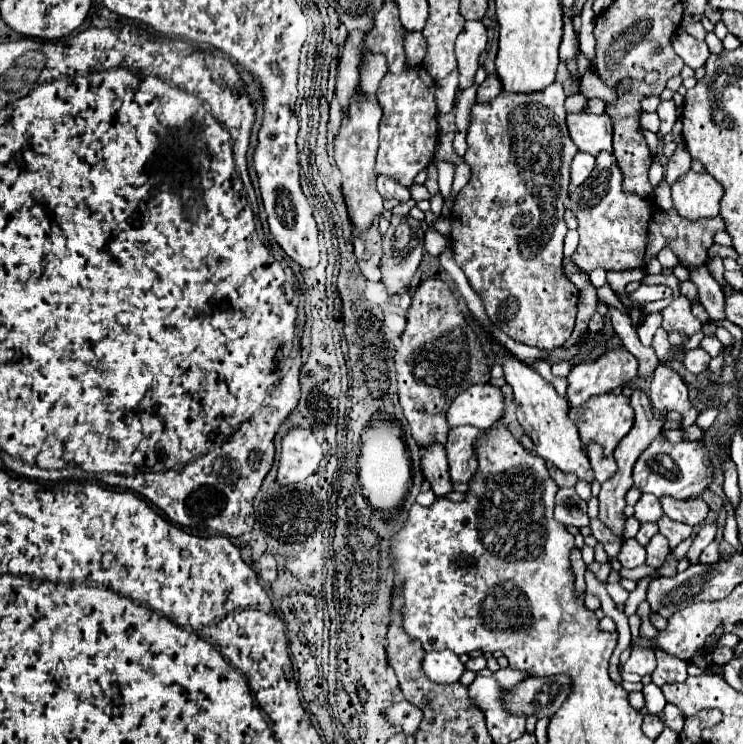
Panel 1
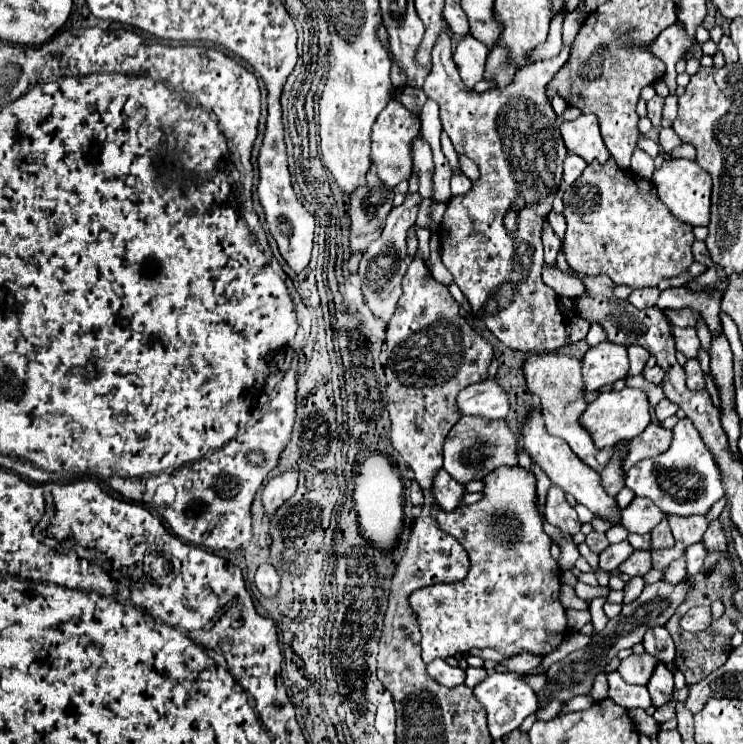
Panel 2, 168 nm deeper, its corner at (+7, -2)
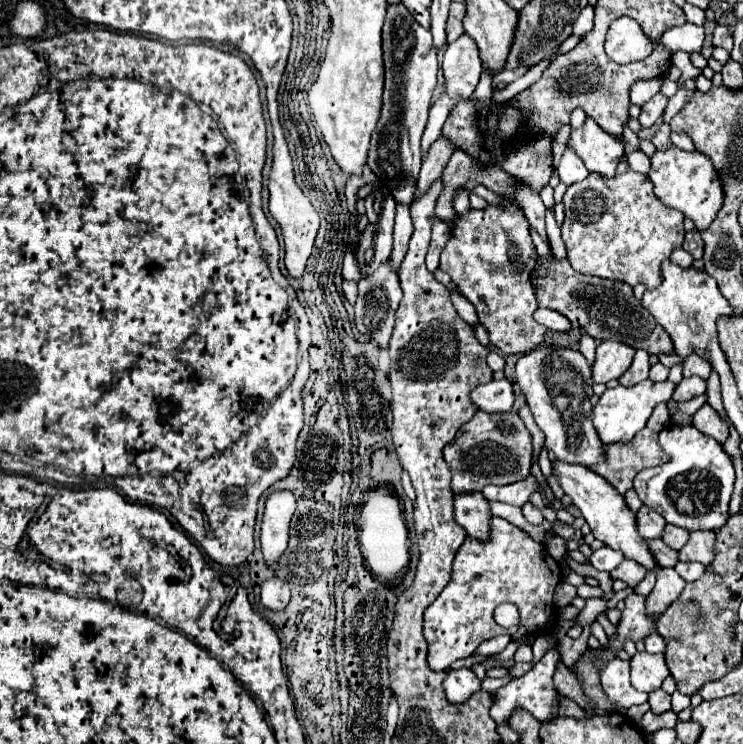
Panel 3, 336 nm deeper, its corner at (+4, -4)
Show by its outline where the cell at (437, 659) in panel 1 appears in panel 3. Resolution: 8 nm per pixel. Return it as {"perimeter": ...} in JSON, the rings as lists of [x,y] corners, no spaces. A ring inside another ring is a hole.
{"perimeter":[[[461,668],[461,670],[449,670],[443,686],[445,696],[451,704],[463,704],[465,700],[469,700],[469,696],[481,690],[481,680],[475,676],[471,668]]]}

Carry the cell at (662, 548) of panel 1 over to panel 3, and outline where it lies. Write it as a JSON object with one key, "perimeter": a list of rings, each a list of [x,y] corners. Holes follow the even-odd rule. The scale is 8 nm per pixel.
{"perimeter":[[[625,560],[623,564],[619,564],[615,570],[610,572],[610,575],[613,580],[622,580],[629,588],[635,588],[643,580],[645,568],[633,560]]]}

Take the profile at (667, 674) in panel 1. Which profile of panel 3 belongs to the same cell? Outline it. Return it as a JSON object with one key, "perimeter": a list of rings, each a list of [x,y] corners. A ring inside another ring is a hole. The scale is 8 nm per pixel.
{"perimeter":[[[655,690],[649,694],[649,704],[655,714],[663,714],[663,712],[671,710],[671,696],[663,690]]]}

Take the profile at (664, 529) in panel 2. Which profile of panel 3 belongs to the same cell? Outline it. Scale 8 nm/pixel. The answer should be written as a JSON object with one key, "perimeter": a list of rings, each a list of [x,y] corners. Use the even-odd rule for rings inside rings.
{"perimeter":[[[667,524],[665,526],[665,532],[663,532],[663,542],[669,544],[673,550],[681,550],[689,540],[689,532],[683,530],[683,528],[677,528],[677,526],[671,526]]]}

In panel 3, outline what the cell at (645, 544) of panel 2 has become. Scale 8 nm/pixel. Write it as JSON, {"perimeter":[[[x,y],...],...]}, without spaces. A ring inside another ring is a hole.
{"perimeter":[[[649,540],[649,548],[661,568],[673,568],[679,562],[679,552],[669,548],[663,540]]]}

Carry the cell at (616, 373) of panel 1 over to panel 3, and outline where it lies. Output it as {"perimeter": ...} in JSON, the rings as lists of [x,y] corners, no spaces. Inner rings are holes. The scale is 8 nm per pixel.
{"perimeter":[[[603,340],[597,346],[597,358],[593,364],[593,380],[595,382],[609,382],[609,380],[617,380],[629,366],[633,360],[635,350],[629,348],[627,344],[621,342],[611,342],[611,340]]]}

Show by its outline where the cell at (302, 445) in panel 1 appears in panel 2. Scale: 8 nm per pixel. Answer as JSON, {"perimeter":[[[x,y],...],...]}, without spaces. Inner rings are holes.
{"perimeter":[[[290,466],[286,472],[270,478],[270,482],[266,484],[266,488],[262,492],[264,510],[268,516],[272,516],[278,510],[278,506],[296,492],[298,474],[300,474],[298,466]]]}

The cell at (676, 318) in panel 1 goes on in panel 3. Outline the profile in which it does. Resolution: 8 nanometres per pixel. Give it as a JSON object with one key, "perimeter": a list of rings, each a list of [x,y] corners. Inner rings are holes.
{"perimeter":[[[689,356],[685,362],[683,362],[683,378],[689,378],[689,376],[699,376],[703,380],[707,380],[711,374],[711,366],[705,358],[701,356]]]}

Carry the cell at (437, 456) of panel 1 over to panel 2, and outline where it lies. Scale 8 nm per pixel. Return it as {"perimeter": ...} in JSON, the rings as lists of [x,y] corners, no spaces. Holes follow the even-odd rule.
{"perimeter":[[[440,468],[434,476],[434,482],[432,482],[432,494],[444,510],[454,510],[456,506],[460,506],[464,486],[454,482],[450,478],[450,474],[446,474],[446,470]]]}

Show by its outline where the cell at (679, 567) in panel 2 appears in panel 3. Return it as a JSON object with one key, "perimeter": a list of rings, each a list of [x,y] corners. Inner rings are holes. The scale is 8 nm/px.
{"perimeter":[[[659,568],[657,584],[645,600],[647,616],[659,618],[681,596],[685,584],[685,580],[681,580],[681,576],[673,568]]]}

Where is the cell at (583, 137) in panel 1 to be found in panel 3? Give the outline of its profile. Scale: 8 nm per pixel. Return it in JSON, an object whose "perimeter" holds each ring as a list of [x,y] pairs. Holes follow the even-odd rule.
{"perimeter":[[[587,118],[581,128],[571,132],[571,140],[567,146],[581,156],[589,172],[597,172],[605,178],[615,176],[617,164],[623,160],[625,148],[623,140],[609,136],[591,118]]]}

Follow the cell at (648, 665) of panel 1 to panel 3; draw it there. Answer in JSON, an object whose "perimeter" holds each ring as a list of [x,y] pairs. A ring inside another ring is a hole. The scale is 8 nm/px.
{"perimeter":[[[637,652],[631,658],[631,684],[641,692],[653,692],[661,688],[661,682],[669,676],[663,654]]]}

